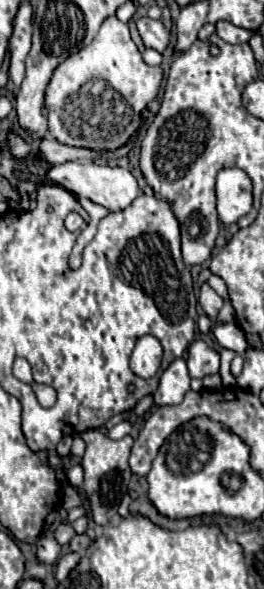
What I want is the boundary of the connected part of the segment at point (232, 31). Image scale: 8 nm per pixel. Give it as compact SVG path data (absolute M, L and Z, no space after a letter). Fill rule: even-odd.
M221 20L221 22L215 24L215 28L217 28L217 36L223 38L225 42L229 42L229 44L237 44L237 42L239 42L239 34L241 34L239 30L241 30L241 28L233 26L231 22Z

